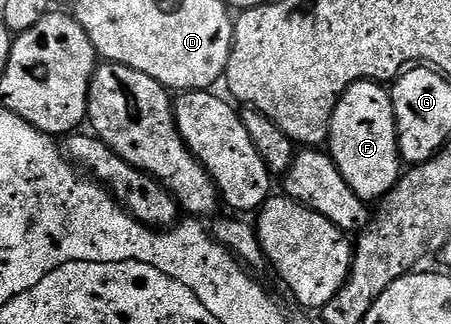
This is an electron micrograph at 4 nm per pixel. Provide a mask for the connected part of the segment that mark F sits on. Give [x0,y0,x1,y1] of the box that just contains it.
[327,81,403,203]

